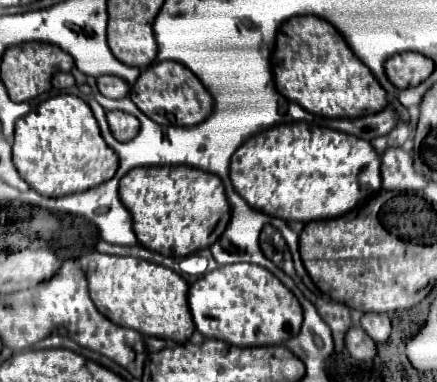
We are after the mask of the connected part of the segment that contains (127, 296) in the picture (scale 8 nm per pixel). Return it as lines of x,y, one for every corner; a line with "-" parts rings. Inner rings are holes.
98,251
80,257
80,265
88,275
92,301
102,315
112,319
112,323
120,323
144,335
170,339
176,343
188,341
196,331
188,305
190,287
172,269
134,257
114,257

